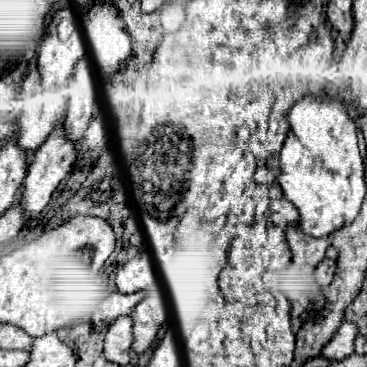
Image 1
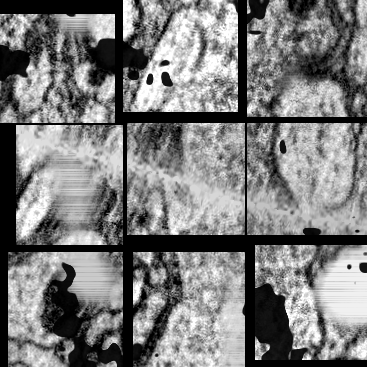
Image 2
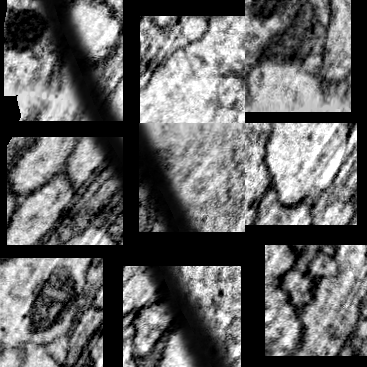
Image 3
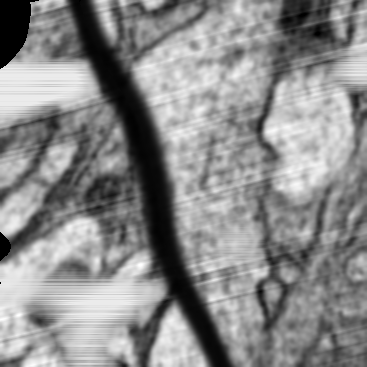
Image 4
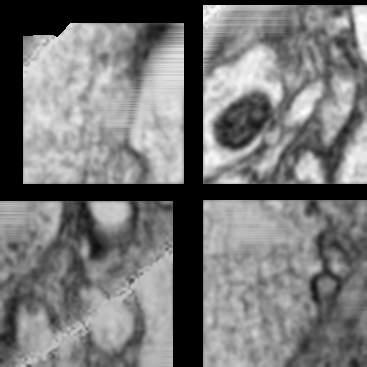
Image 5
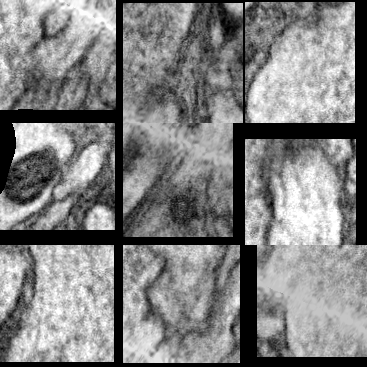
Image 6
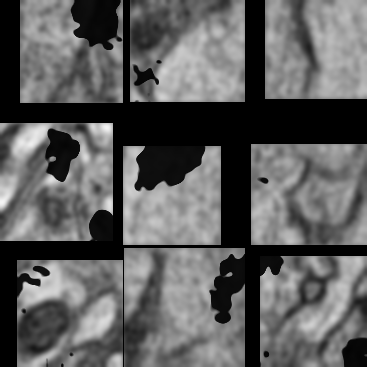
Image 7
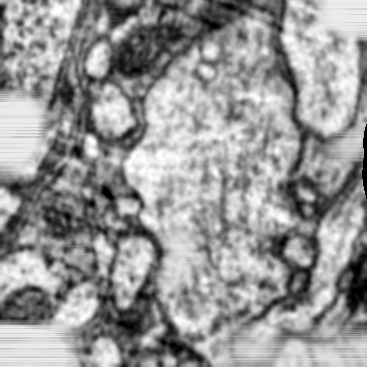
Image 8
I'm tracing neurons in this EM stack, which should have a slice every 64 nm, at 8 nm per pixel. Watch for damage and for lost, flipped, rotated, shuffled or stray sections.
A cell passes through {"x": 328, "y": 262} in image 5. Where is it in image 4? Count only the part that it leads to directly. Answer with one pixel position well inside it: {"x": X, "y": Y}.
{"x": 289, "y": 273}

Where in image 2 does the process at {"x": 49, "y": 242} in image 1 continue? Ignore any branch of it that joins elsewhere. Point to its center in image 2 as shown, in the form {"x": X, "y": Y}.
{"x": 44, "y": 301}

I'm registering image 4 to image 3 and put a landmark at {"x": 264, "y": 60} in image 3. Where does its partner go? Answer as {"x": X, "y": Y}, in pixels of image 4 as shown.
{"x": 290, "y": 72}

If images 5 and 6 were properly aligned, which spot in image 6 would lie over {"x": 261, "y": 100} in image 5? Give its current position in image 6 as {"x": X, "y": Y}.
{"x": 51, "y": 154}

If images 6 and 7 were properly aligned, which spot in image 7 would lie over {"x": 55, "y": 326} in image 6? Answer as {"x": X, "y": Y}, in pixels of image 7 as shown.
{"x": 180, "y": 330}

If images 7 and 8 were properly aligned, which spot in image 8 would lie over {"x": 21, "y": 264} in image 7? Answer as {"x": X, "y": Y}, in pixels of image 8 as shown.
{"x": 4, "y": 249}

